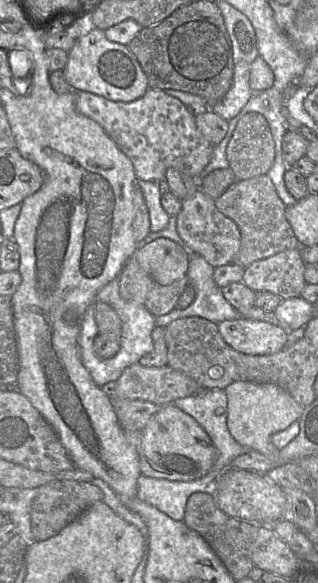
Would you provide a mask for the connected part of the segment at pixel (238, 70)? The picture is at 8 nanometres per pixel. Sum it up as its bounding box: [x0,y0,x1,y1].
[212,64,254,121]

